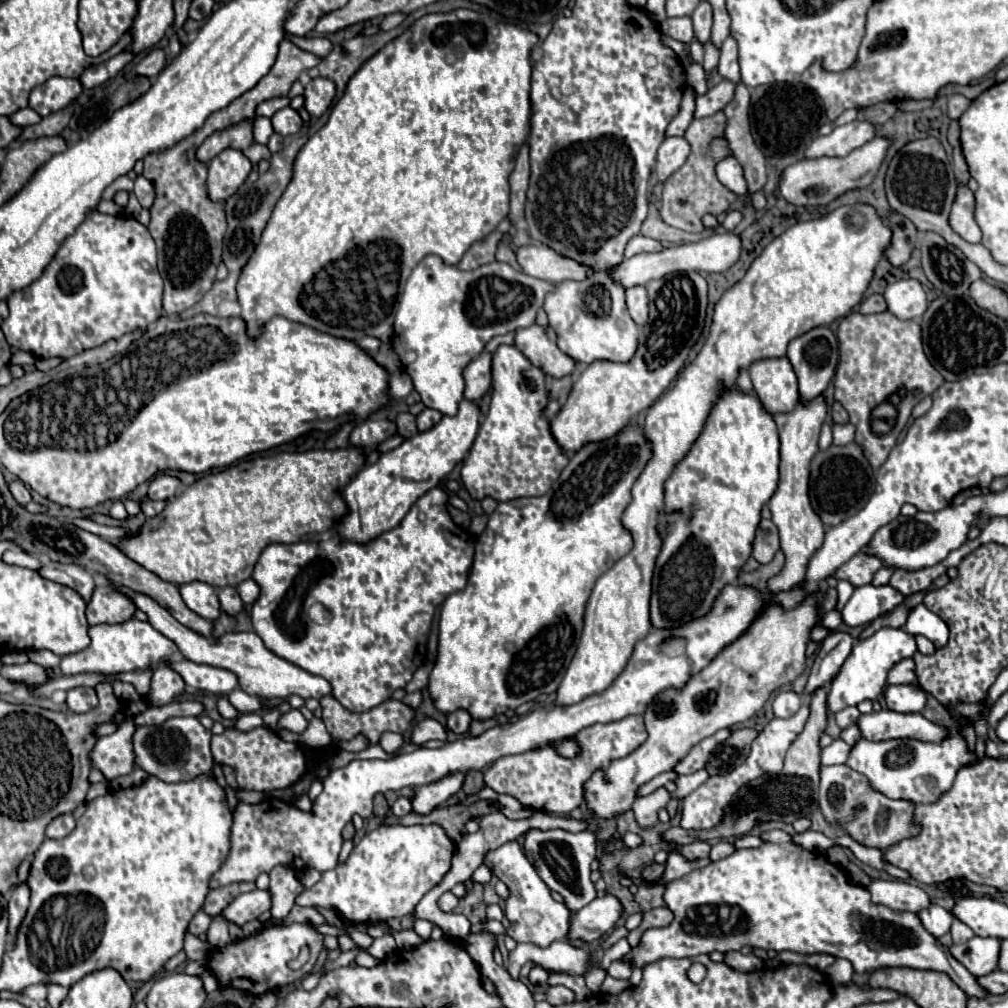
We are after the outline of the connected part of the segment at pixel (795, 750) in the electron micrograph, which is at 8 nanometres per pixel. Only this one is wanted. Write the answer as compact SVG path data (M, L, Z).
M821 687L811 697L811 715L805 723L803 733L791 743L785 765L777 775L769 775L765 779L757 777L755 781L747 783L739 789L739 793L733 797L731 805L727 805L723 813L723 821L707 831L687 831L683 827L671 827L665 831L665 841L675 841L677 845L687 845L693 841L707 841L707 839L723 839L723 841L735 841L743 835L751 833L761 823L771 821L783 821L793 823L799 817L809 817L819 809L819 769L821 769L821 757L819 757L819 737L825 731L827 725L827 689Z

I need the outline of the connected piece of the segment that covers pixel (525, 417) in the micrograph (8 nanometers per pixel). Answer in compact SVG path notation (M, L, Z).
M501 345L493 353L493 395L489 413L485 415L485 421L479 427L479 435L461 469L461 481L473 499L481 501L491 497L497 503L505 503L519 497L541 497L559 479L559 473L567 465L569 457L563 453L563 449L559 449L555 437L551 437L549 419L543 415L547 401L549 391L545 387L545 373L539 367L533 367L515 345Z

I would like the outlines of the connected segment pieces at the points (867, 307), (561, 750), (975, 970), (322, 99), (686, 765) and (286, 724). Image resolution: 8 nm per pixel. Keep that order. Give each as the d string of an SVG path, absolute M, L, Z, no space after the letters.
M871 295L871 297L863 299L859 305L861 313L881 313L885 309L887 309L887 303L885 303L883 295Z
M565 737L565 739L559 741L559 743L551 741L549 745L551 745L551 747L553 747L561 757L567 757L567 759L579 755L579 743L577 743L573 737Z
M975 935L967 943L951 945L949 951L973 975L987 975L987 973L997 969L999 939L995 939L995 937L977 937Z
M325 77L311 79L305 85L303 97L305 97L305 109L309 111L309 115L321 117L329 109L331 101L335 97L335 85L333 85L333 81L329 81Z
M721 729L721 731L713 733L711 737L705 737L703 741L699 741L699 743L689 751L689 755L687 755L683 761L679 761L679 765L675 767L675 771L681 773L681 775L689 775L689 773L695 773L695 771L703 769L705 763L707 763L707 759L709 759L709 755L711 755L711 751L713 751L719 743L723 743L729 735L731 735L729 729Z
M291 709L289 713L285 713L281 719L279 719L279 725L283 729L291 729L295 733L303 733L307 729L307 719L297 711L297 709Z

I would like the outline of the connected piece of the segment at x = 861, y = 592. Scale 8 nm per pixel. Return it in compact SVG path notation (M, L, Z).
M873 585L857 587L853 591L851 599L841 609L843 625L847 625L847 627L867 625L873 619L895 609L899 603L903 603L903 599L905 597L889 585L885 585L885 587L873 587Z

